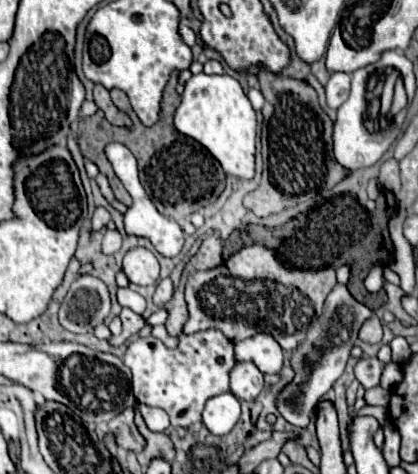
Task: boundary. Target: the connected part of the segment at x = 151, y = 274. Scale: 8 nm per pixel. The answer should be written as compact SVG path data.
M134 247L124 255L124 273L136 285L152 285L158 281L160 265L152 251L146 247Z

